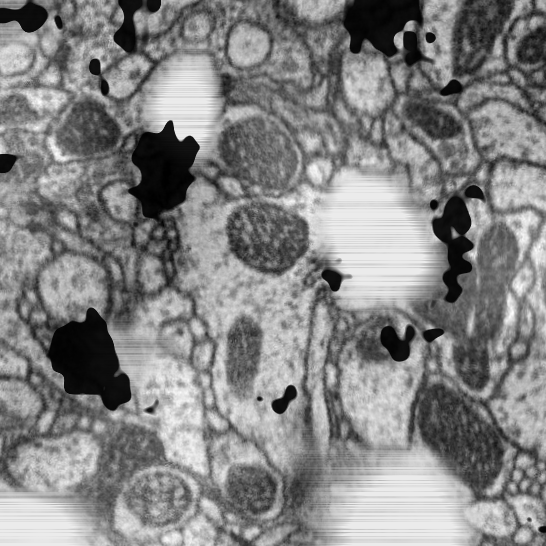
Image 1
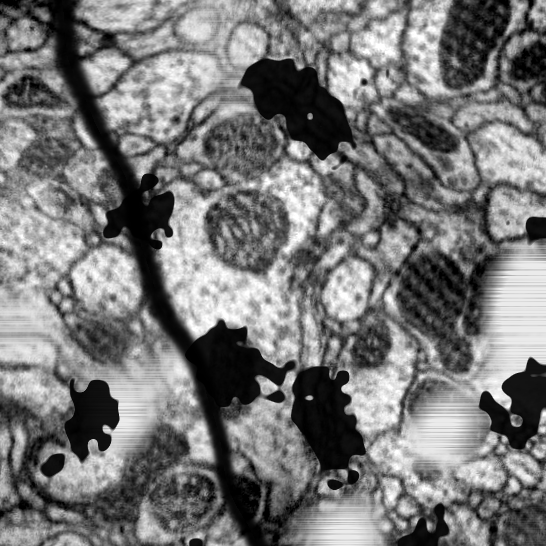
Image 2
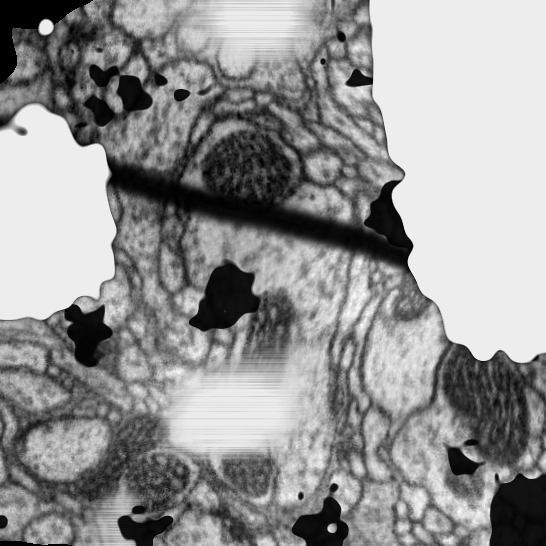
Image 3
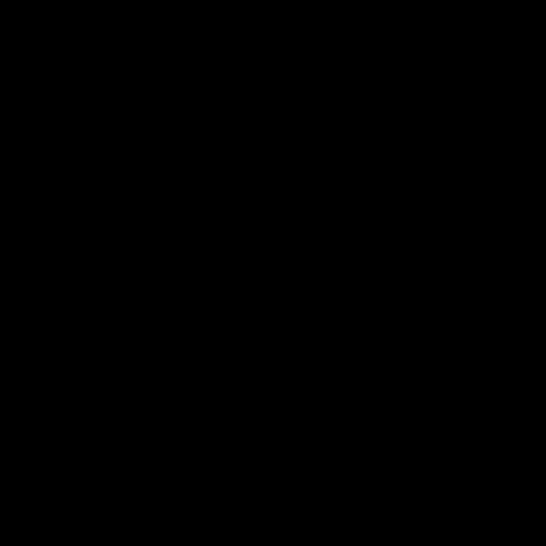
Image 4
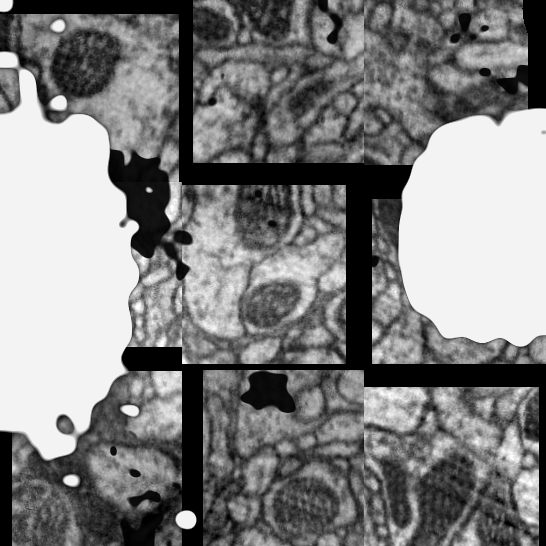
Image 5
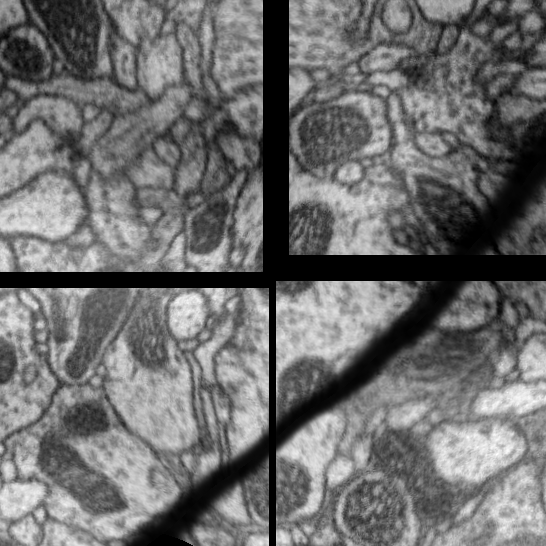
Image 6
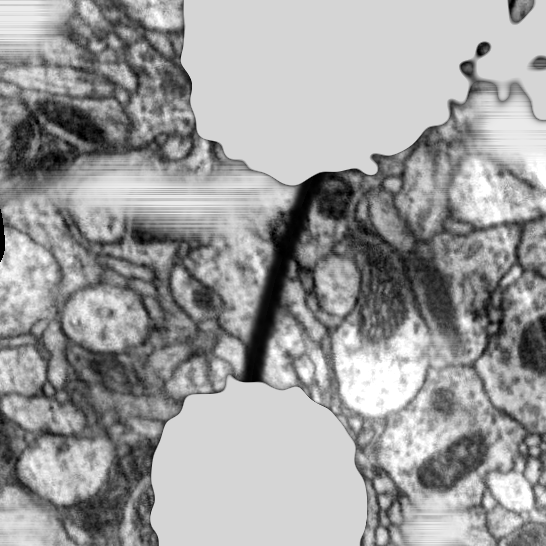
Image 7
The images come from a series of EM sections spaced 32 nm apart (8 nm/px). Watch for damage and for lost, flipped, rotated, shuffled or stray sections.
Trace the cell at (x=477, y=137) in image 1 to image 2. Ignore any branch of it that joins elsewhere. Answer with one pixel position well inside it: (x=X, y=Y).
(x=506, y=156)

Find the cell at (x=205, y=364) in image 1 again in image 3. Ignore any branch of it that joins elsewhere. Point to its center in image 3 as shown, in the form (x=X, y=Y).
(x=219, y=355)

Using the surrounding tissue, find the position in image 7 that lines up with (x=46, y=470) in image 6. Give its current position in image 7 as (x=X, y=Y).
(x=482, y=459)

